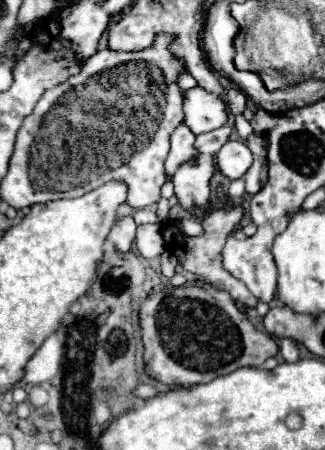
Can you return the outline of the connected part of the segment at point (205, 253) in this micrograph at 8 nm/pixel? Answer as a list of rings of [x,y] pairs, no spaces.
[[[232,207],[232,209],[214,209],[210,211],[204,219],[202,219],[202,225],[204,225],[204,235],[202,237],[188,237],[186,239],[186,245],[184,245],[184,255],[178,255],[178,261],[180,265],[190,271],[190,273],[196,273],[200,277],[204,277],[210,285],[214,285],[216,289],[222,289],[222,291],[228,291],[234,299],[238,299],[242,305],[246,307],[254,307],[256,305],[256,297],[248,291],[248,287],[226,273],[226,269],[222,267],[222,247],[226,243],[226,237],[240,225],[242,221],[242,207]]]

